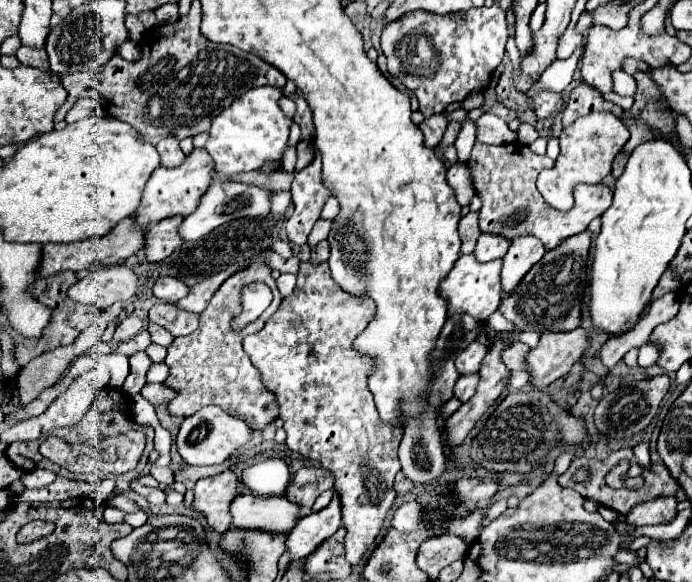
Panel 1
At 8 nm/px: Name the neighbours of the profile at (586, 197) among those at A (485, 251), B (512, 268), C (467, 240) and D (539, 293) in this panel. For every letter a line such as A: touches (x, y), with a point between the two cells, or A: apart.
A: touches (497, 234)
B: touches (534, 236)
C: touches (478, 223)
D: touches (564, 239)

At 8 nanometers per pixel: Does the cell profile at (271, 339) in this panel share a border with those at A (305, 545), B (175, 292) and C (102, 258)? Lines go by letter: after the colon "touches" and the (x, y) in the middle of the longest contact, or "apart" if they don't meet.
A: touches (340, 504)
B: apart
C: apart

